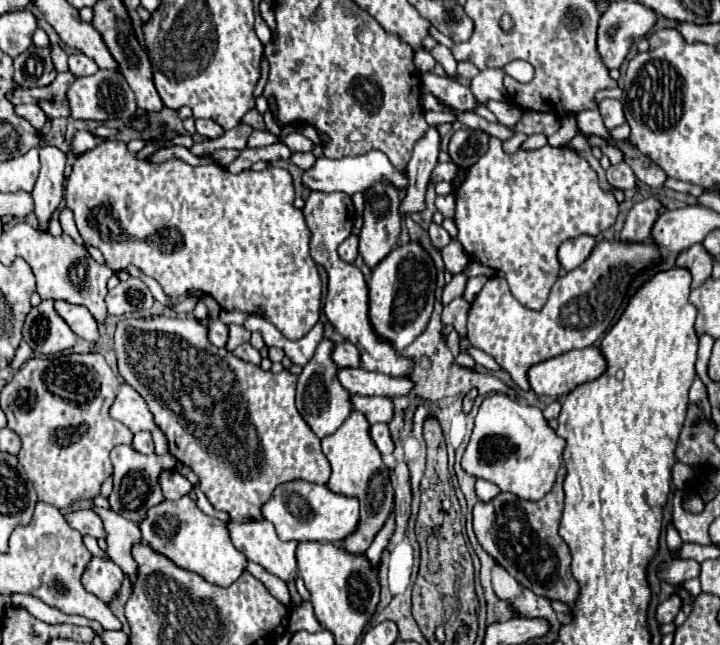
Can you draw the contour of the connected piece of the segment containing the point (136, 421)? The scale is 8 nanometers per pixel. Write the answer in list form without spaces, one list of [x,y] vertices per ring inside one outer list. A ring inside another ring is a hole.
[[[121,383],[117,399],[111,405],[111,417],[127,425],[133,433],[155,429],[155,421],[145,399],[127,383]]]

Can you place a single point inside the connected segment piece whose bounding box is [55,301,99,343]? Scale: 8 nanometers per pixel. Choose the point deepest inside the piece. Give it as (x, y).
(78, 317)

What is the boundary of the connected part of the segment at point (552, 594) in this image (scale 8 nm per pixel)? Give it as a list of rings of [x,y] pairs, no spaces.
[[[565,467],[559,469],[553,489],[543,499],[533,503],[517,499],[509,493],[499,493],[489,503],[477,503],[473,509],[473,529],[483,549],[523,587],[529,587],[533,593],[545,595],[551,601],[557,599],[573,605],[579,585],[569,571],[569,547],[557,533],[559,517],[563,511],[563,479]]]

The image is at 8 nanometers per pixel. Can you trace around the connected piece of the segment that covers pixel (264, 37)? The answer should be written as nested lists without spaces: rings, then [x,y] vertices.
[[[255,13],[255,31],[257,31],[257,37],[263,41],[263,43],[267,43],[269,39],[271,39],[271,31],[269,31],[269,27],[263,23],[263,17],[261,17],[261,13]]]

